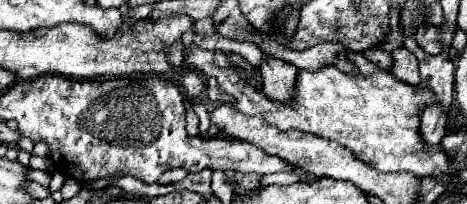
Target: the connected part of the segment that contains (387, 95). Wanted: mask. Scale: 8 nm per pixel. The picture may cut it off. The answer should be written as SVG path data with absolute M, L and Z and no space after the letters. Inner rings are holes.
M201 47L191 49L187 57L187 65L205 73L207 77L215 77L221 89L235 97L235 107L245 115L259 115L265 123L271 123L279 129L299 129L323 139L335 141L341 147L353 151L353 155L379 169L379 171L411 171L413 175L435 177L443 183L443 175L451 171L451 159L441 149L441 145L429 145L421 135L421 115L427 105L437 103L435 93L421 85L407 85L395 79L389 71L381 71L373 63L369 63L361 53L351 53L349 59L357 65L359 73L349 75L341 73L335 67L323 67L319 71L299 71L297 75L297 99L293 105L273 103L265 97L263 91L255 89L249 79L237 75L233 67L241 67L247 73L255 69L241 59L239 55L227 55L219 51L205 51Z

